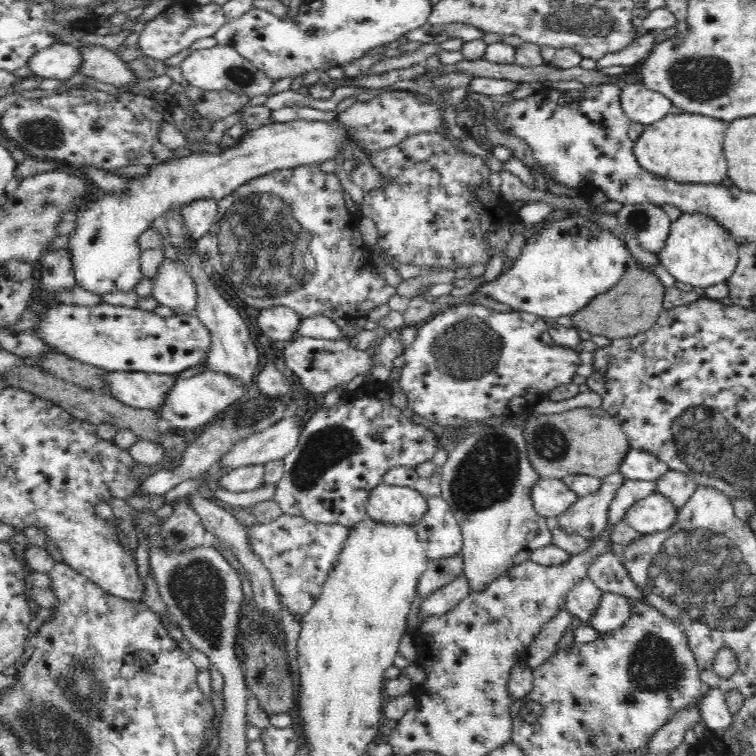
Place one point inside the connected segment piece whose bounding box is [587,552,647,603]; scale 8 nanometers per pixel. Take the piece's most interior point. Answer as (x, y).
(608, 572)

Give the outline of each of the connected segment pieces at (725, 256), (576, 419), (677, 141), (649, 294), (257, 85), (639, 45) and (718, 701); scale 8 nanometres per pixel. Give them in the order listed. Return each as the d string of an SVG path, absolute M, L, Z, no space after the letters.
M700 213L682 214L675 222L658 258L676 281L708 288L718 283L726 283L736 270L739 260L740 243L730 235L728 229L721 227L712 216Z
M574 408L560 414L524 412L529 421L523 425L527 453L534 470L542 478L560 479L570 474L604 478L619 472L621 460L631 449L629 440L614 417L600 408Z
M689 113L670 114L648 125L636 140L633 154L639 165L658 178L670 178L690 184L720 184L727 178L727 160L723 154L723 139L727 123L710 116Z
M639 265L636 270L626 270L626 274L620 278L620 282L616 282L616 286L596 296L588 306L578 310L572 319L576 328L586 330L591 335L605 336L611 340L628 338L654 326L664 309L664 293L665 287L658 276Z
M215 45L211 48L192 51L179 67L188 84L202 91L230 91L244 95L248 99L270 94L275 81L261 72L250 60L240 56L234 47Z
M656 32L646 33L643 36L640 36L630 44L626 46L624 50L616 52L616 54L606 54L604 58L597 60L598 71L602 71L604 68L611 66L632 66L640 60L646 59L646 56L650 56L650 52L654 50L654 46L658 42L661 42L661 38Z
M710 687L701 700L700 716L708 730L723 731L732 724L733 716L729 711L724 692Z

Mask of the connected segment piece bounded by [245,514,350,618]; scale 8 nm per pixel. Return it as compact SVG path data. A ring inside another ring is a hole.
M282 514L280 518L272 520L268 524L252 525L246 527L245 531L252 553L260 557L260 561L272 575L274 589L276 589L276 593L280 597L279 602L288 608L291 615L298 615L303 618L311 610L312 604L316 603L323 594L329 575L338 565L350 527L343 524L313 523L301 516L291 517L290 515Z

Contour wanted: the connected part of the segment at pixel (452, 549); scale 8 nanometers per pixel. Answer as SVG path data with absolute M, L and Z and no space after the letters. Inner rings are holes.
M427 496L427 510L415 527L429 560L456 556L462 551L463 534L444 497Z

